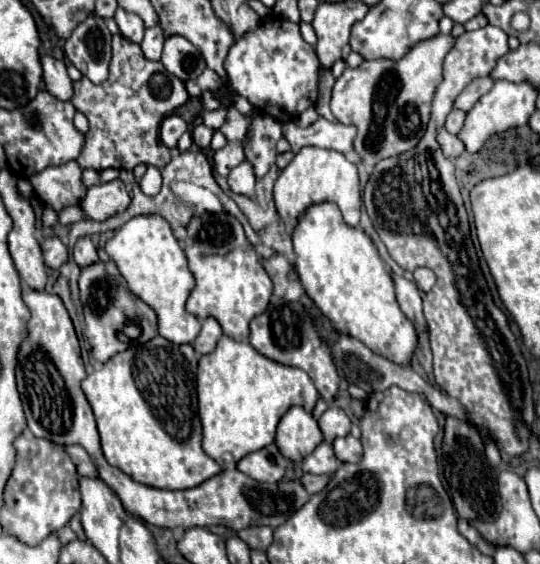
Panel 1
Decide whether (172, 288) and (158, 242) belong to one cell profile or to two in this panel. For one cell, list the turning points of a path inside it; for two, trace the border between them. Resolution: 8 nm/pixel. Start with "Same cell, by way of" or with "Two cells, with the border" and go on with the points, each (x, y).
Same cell, by way of (158, 272)

